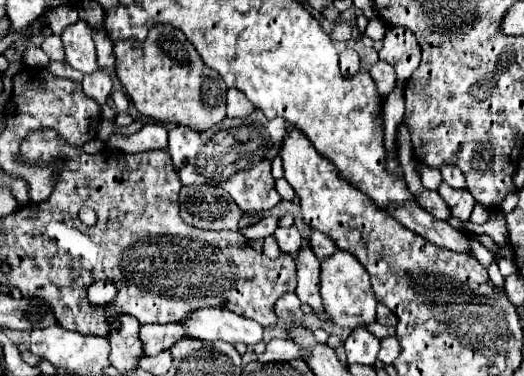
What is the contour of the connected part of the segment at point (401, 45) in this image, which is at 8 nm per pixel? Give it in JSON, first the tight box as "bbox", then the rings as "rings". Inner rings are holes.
{"bbox":[379,27,421,87],"rings":[[[389,27],[383,39],[383,49],[379,51],[379,59],[393,65],[397,87],[403,87],[411,73],[419,67],[421,47],[407,27]]]}

